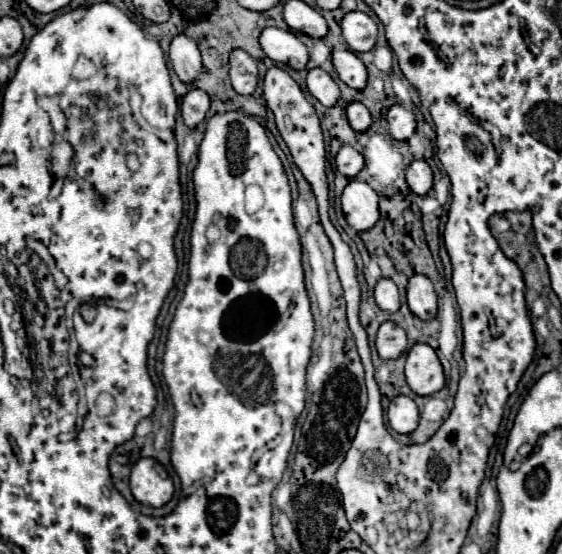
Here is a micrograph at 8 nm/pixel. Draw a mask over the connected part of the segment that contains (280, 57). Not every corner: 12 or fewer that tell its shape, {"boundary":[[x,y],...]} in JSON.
{"boundary":[[281,28],[261,32],[263,52],[295,70],[305,70],[305,44]]}

